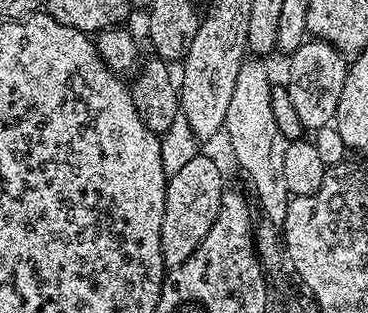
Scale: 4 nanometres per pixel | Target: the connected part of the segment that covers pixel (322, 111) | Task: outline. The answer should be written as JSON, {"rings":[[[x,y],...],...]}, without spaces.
{"rings":[[[307,39],[295,52],[289,53],[290,73],[284,80],[284,87],[300,114],[303,129],[317,130],[325,124],[334,124],[340,106],[340,94],[344,91],[344,78],[348,67],[347,57],[339,54],[327,40]]]}

